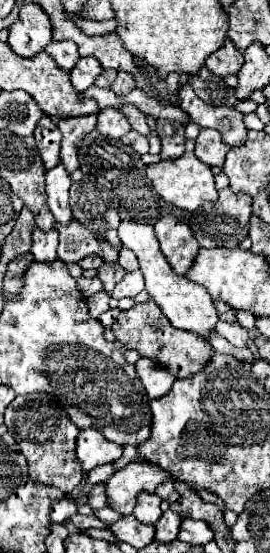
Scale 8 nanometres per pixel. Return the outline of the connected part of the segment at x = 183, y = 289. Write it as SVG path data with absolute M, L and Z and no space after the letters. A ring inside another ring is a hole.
M121 221L121 227L117 231L119 231L121 243L137 255L139 265L141 265L141 273L147 283L145 289L151 295L151 299L161 307L161 311L169 319L169 323L177 329L197 333L199 337L209 341L211 333L215 331L215 325L219 321L219 315L217 315L217 309L215 309L213 299L209 297L207 289L189 281L187 277L181 277L175 271L171 271L171 265L163 257L163 253L159 249L159 241L157 241L151 225L137 223L137 221Z

